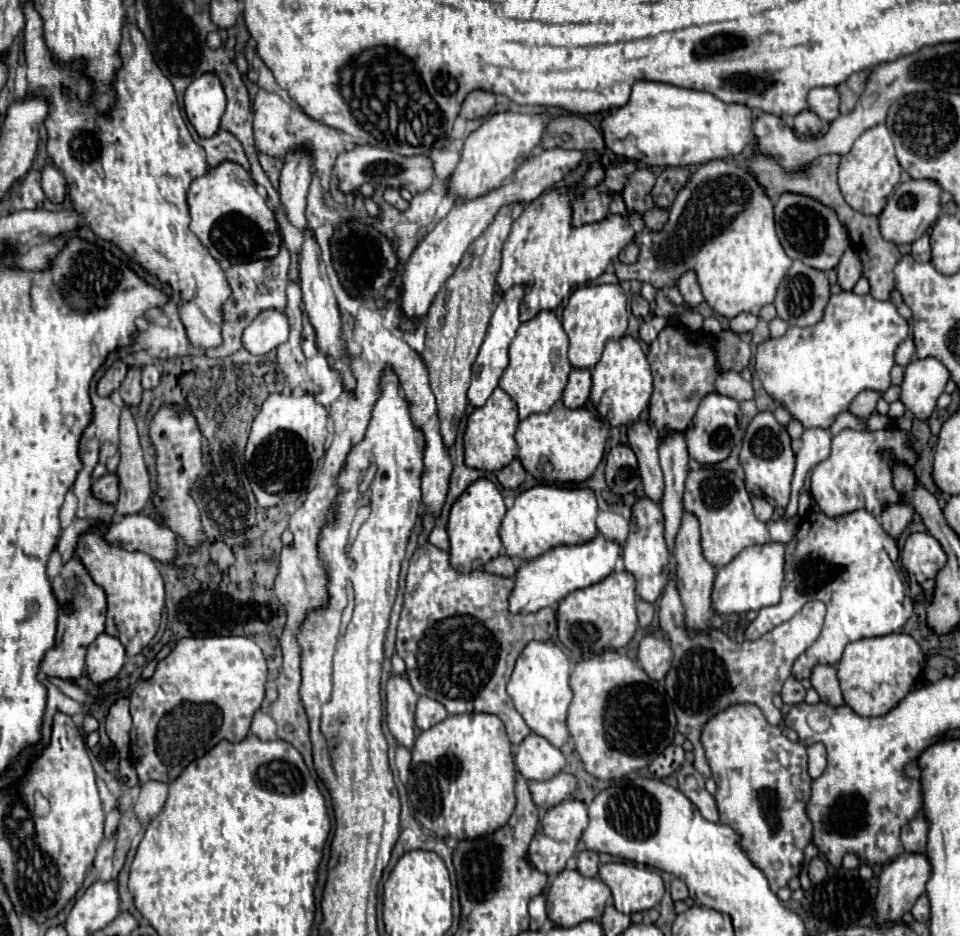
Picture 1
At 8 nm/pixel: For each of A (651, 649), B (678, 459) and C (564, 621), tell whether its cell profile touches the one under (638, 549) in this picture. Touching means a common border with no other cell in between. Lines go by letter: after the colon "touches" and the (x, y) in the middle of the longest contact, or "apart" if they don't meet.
A: apart
B: touches (663, 531)
C: touches (634, 579)

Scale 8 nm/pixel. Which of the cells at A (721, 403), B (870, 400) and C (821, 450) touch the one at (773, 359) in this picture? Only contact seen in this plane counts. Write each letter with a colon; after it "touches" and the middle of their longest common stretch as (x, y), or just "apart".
A: apart
B: touches (862, 391)
C: touches (816, 426)

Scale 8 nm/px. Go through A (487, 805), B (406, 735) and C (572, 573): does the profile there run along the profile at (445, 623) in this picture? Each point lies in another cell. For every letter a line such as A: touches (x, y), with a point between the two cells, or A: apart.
A: touches (494, 715)
B: touches (412, 686)
C: touches (522, 613)

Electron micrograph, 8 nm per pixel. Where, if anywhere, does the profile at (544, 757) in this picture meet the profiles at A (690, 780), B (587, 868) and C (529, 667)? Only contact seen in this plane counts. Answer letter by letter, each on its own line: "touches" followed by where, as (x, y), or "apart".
A: apart
B: apart
C: touches (548, 741)

